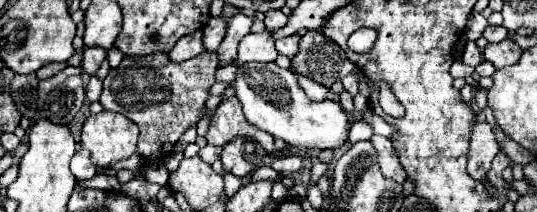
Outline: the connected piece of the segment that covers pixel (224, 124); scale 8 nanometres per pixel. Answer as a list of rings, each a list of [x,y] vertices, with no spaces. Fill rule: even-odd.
[[[233,96],[233,98],[227,98],[219,104],[215,116],[211,118],[211,126],[205,134],[205,138],[213,146],[223,146],[237,136],[251,136],[267,152],[275,150],[273,136],[267,136],[267,132],[259,132],[259,128],[251,128],[251,124],[247,124],[247,120],[243,116],[239,100]]]

